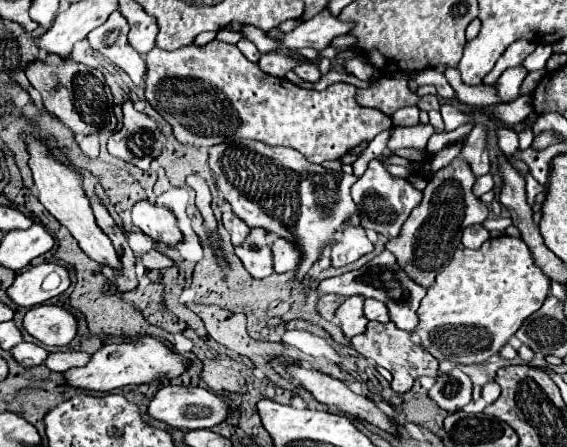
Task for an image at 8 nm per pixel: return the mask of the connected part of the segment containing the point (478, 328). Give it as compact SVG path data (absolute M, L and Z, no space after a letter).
M503 235L485 241L481 249L459 249L427 289L417 309L419 323L413 339L439 361L449 359L459 365L483 363L499 353L523 321L543 305L549 285L549 277L533 263L531 251L521 237Z

